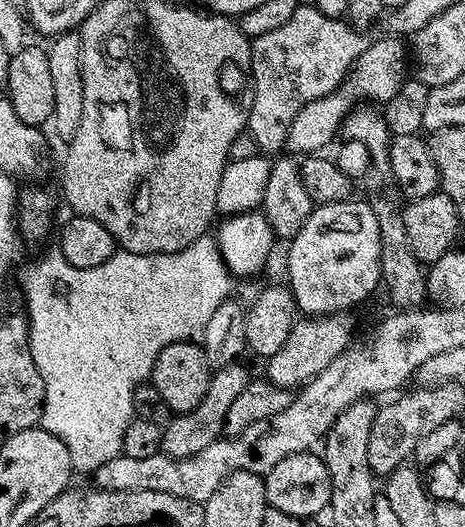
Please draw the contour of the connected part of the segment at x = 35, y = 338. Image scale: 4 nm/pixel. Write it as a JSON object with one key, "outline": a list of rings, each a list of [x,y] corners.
{"outline":[[[210,235],[197,238],[197,242],[185,246],[185,250],[166,252],[165,254],[133,254],[132,252],[119,250],[116,251],[109,262],[92,268],[69,266],[69,262],[65,262],[61,253],[57,250],[51,250],[51,252],[45,253],[40,260],[33,261],[24,270],[23,296],[27,299],[25,312],[29,317],[31,353],[33,354],[33,362],[37,366],[45,386],[43,416],[47,418],[51,416],[49,431],[57,438],[61,438],[61,442],[65,442],[65,446],[71,455],[71,467],[76,473],[94,474],[98,468],[105,466],[105,462],[109,462],[109,458],[117,458],[122,453],[125,426],[129,426],[129,422],[133,419],[131,399],[135,393],[135,387],[144,383],[150,377],[153,366],[157,362],[157,354],[161,354],[161,350],[165,350],[165,346],[185,342],[186,340],[202,341],[209,318],[212,317],[213,312],[221,306],[223,301],[226,301],[232,295],[230,294],[231,283],[233,283],[233,277],[227,270],[227,264],[221,258],[219,245],[215,243]]]}

